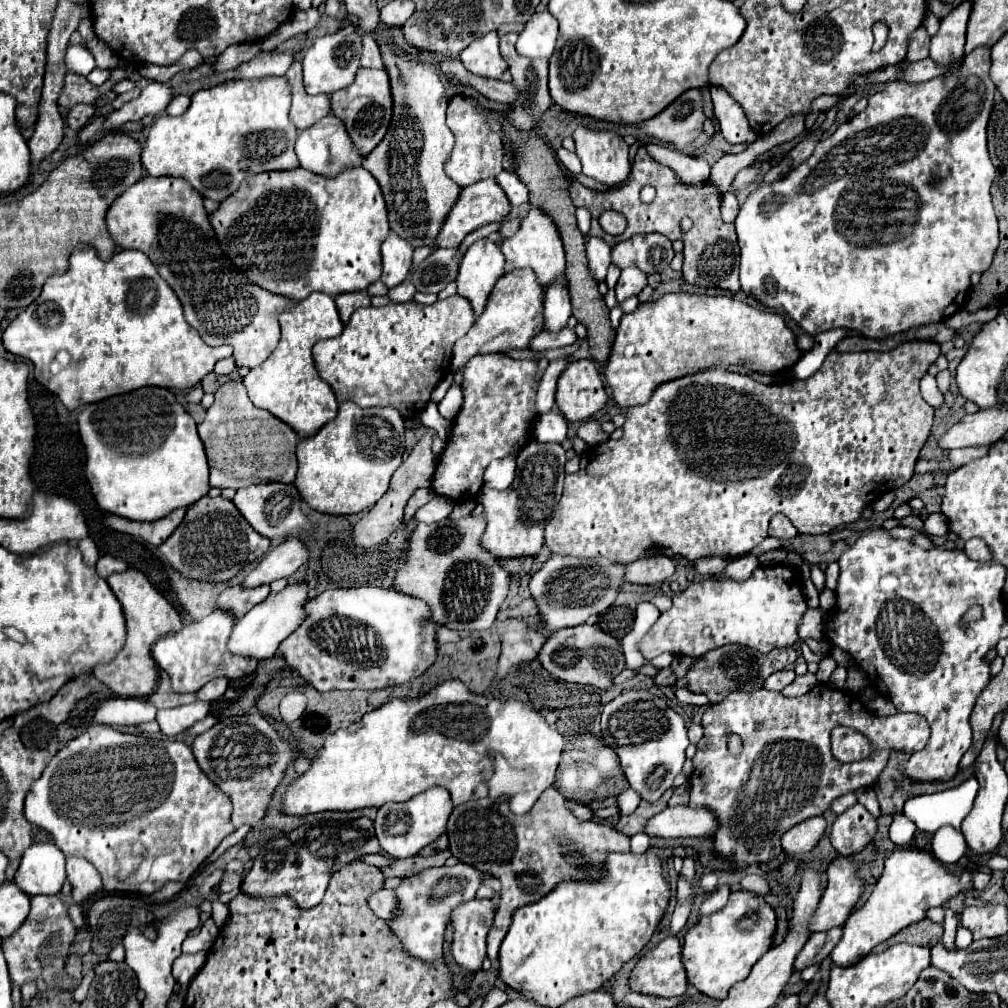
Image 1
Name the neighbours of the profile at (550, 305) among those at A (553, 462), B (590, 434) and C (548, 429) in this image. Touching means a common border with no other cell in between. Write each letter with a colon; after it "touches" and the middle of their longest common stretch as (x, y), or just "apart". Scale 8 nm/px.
A: apart
B: apart
C: apart

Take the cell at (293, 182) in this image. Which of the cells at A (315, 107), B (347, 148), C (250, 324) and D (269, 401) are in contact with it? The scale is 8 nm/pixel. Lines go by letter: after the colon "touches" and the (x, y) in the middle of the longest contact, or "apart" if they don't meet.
A: apart
B: touches (327, 176)
C: touches (240, 271)
D: touches (314, 292)

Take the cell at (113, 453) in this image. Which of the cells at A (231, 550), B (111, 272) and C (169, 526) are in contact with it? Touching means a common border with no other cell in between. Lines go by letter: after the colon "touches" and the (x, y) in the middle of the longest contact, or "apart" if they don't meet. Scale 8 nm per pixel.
A: touches (197, 500)
B: touches (128, 391)
C: touches (144, 521)

